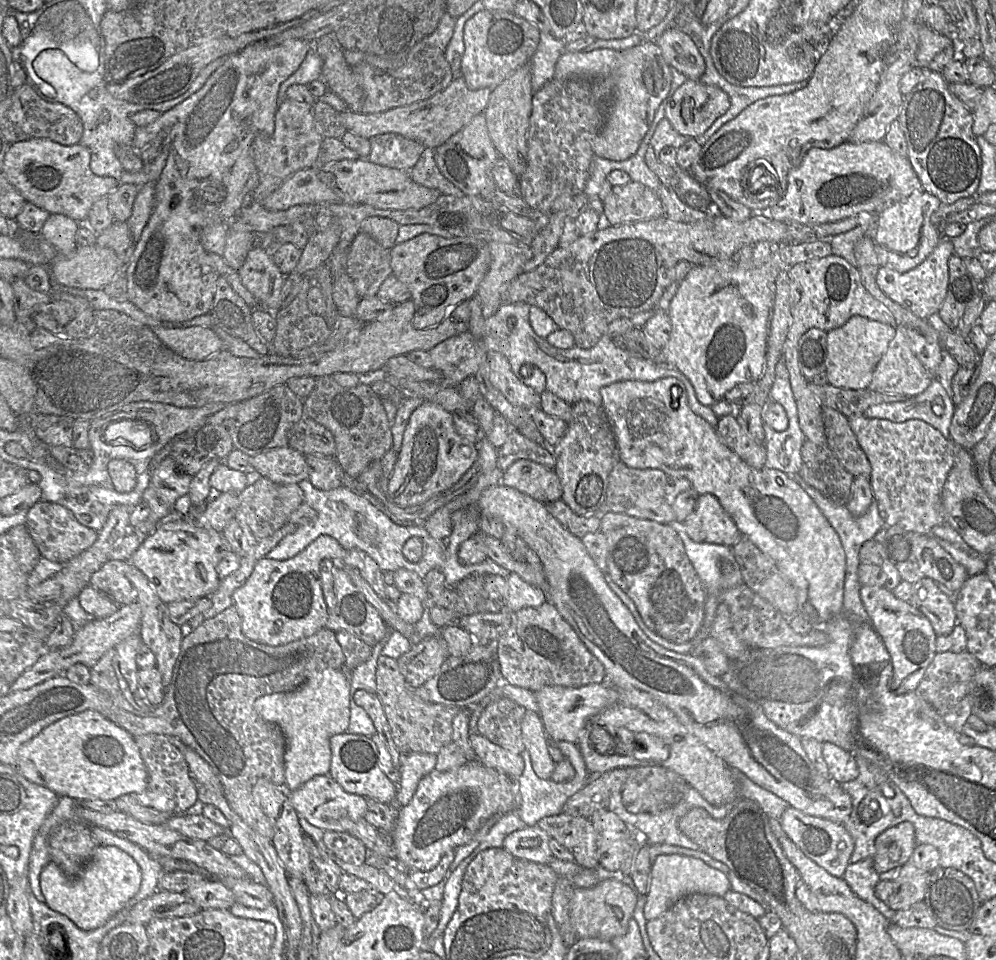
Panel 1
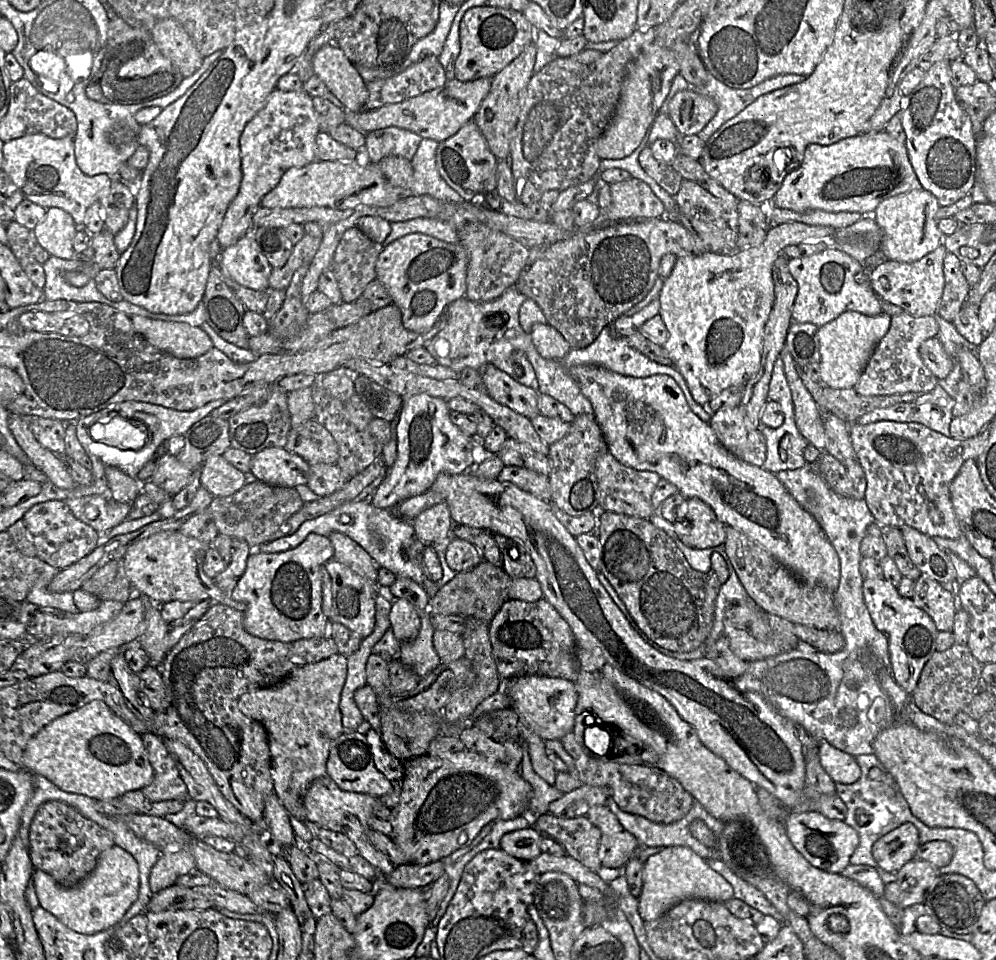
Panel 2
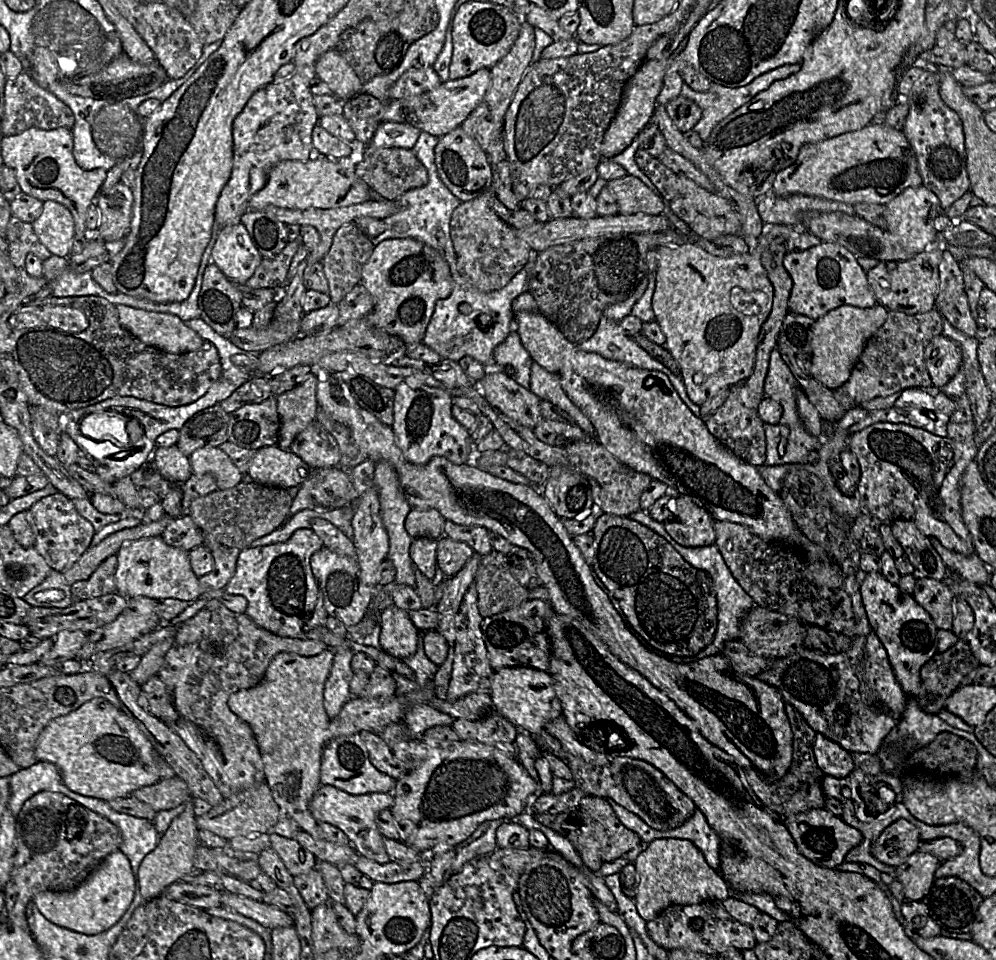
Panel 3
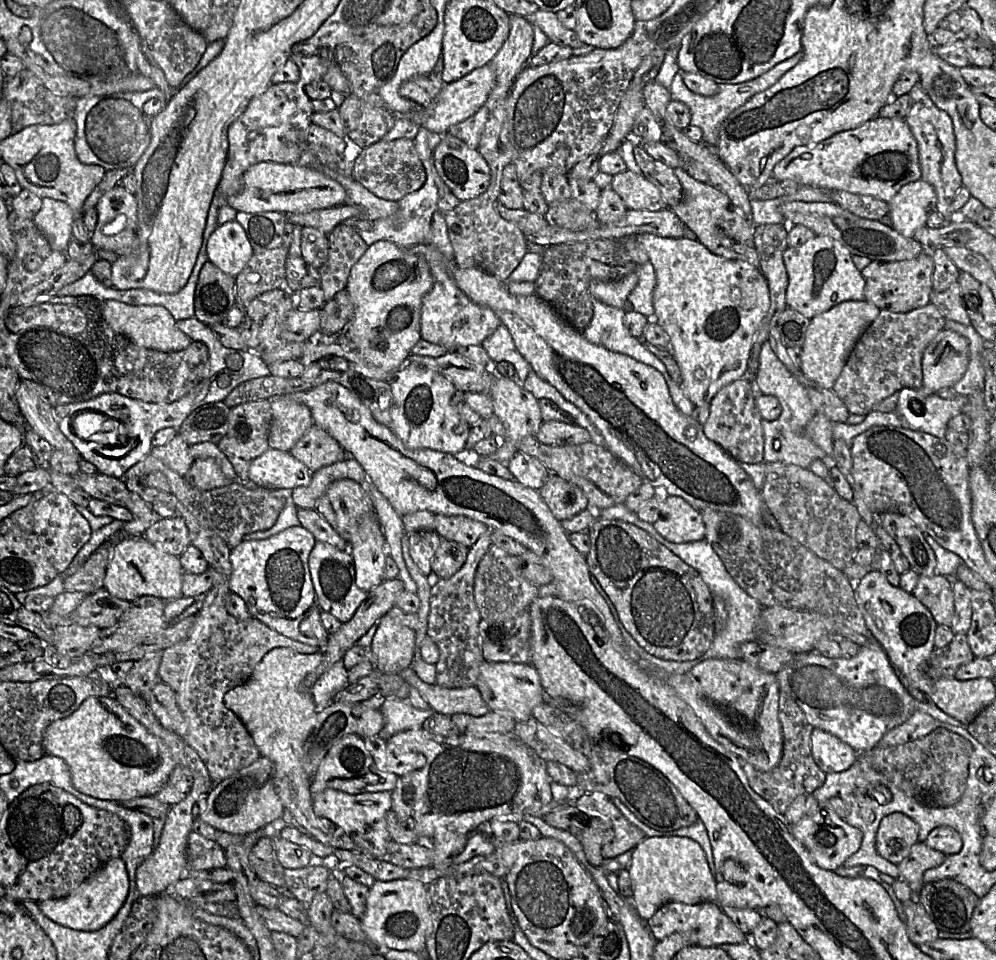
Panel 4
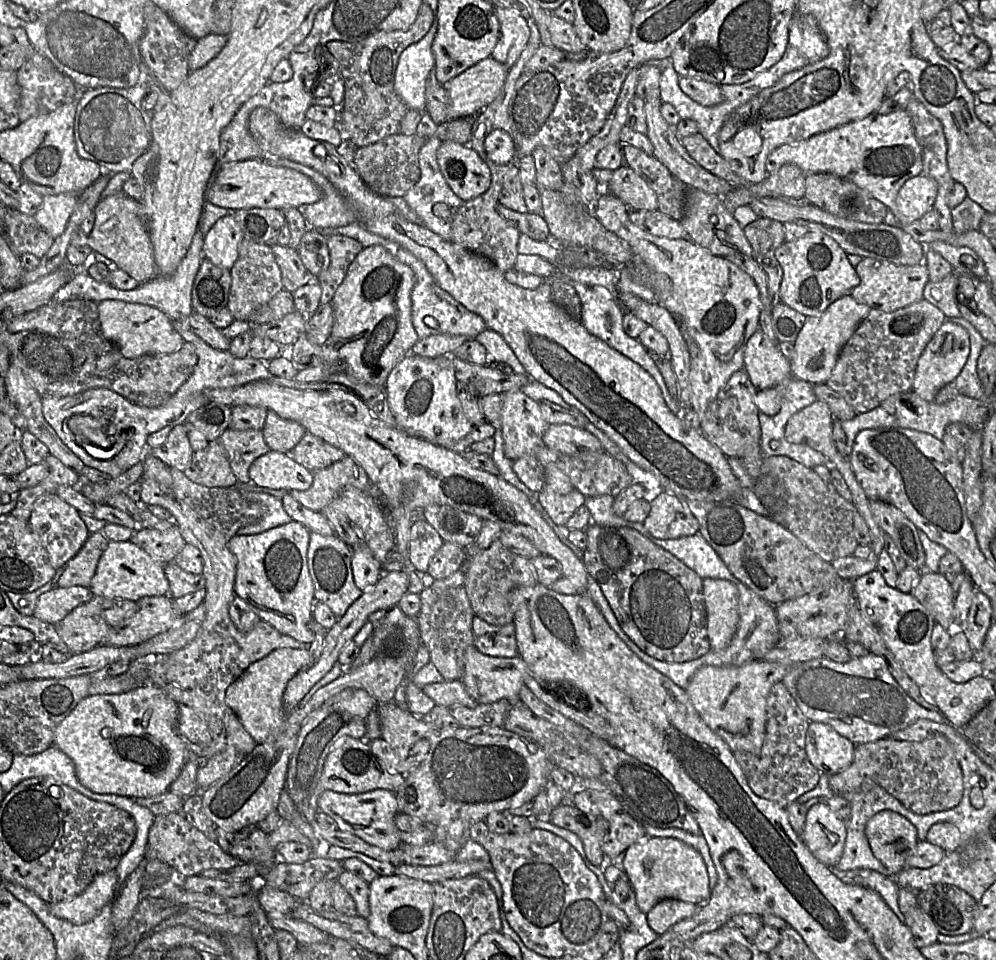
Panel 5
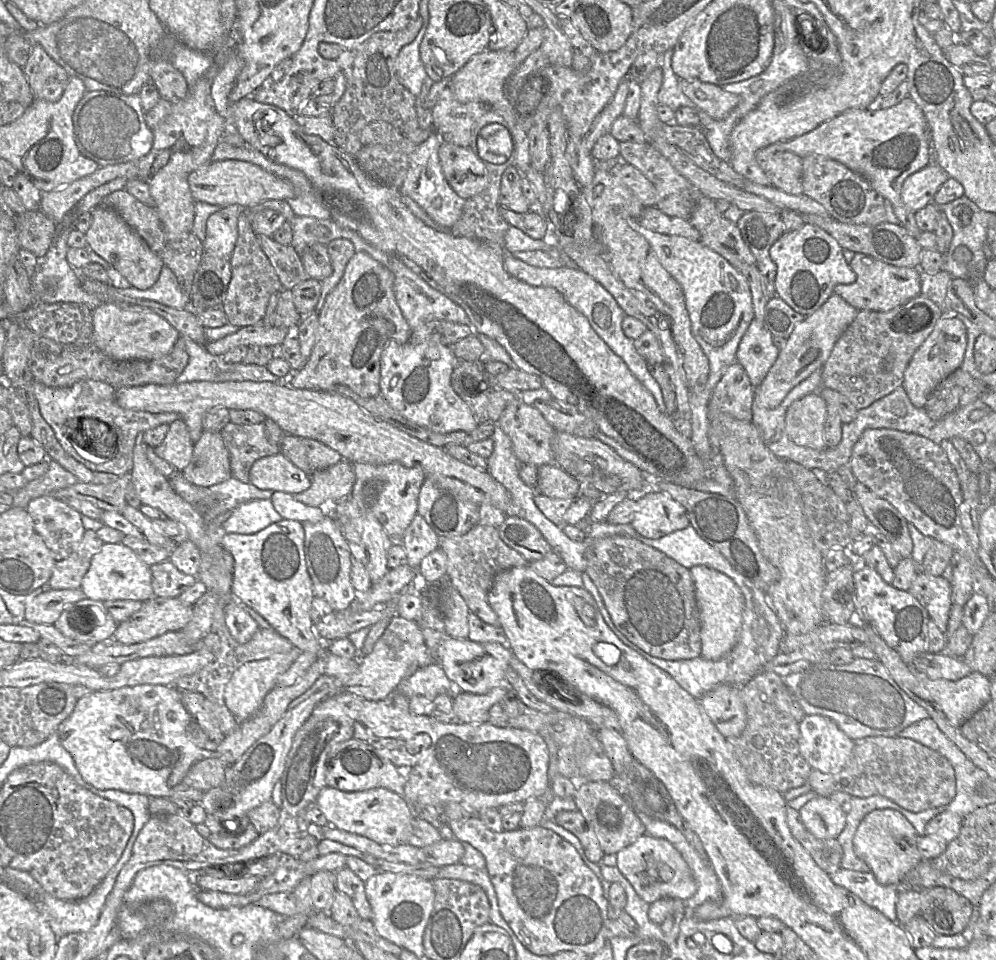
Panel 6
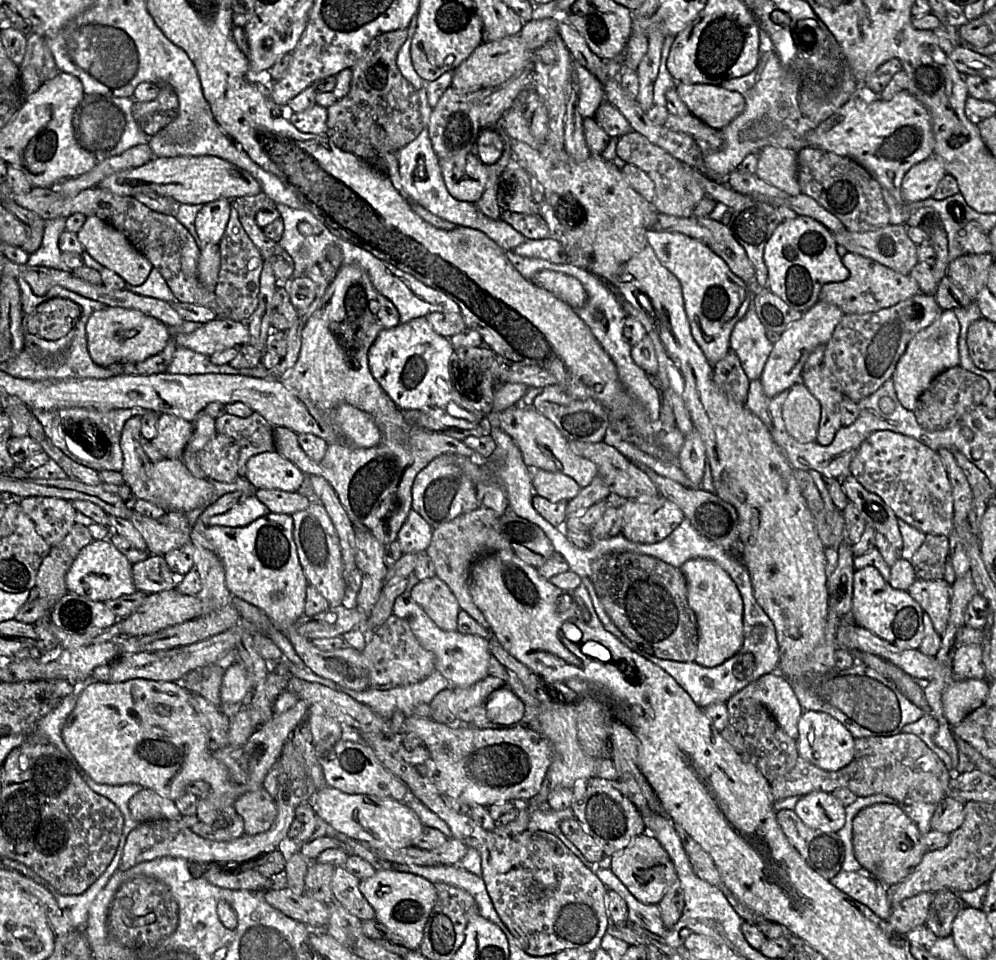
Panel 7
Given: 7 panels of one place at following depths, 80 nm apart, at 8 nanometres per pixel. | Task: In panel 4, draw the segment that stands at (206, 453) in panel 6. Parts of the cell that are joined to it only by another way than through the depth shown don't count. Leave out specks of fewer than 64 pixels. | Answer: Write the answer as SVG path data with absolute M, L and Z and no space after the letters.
M214 458L194 460L184 478L188 484L199 490L221 488L233 482L233 480L225 476L220 465Z

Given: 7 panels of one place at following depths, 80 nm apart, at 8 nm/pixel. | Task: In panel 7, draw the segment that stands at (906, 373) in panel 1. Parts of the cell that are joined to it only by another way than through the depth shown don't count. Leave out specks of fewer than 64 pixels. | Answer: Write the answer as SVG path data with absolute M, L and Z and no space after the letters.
M921 292L896 305L865 314L843 315L824 348L822 363L845 397L858 403L891 379L910 340L942 312L933 295Z

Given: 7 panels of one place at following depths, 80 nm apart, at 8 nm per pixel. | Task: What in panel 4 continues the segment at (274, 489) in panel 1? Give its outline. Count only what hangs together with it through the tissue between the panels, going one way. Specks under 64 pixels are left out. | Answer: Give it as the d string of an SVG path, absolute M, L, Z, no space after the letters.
M151 453L142 461L133 465L123 480L135 476L147 476L151 472L163 473L169 481L171 492L194 515L199 523L219 535L232 550L239 545L245 535L265 531L274 526L280 512L286 505L286 499L274 494L273 490L257 487L248 489L234 480L227 486L212 490L199 490L188 484L185 478L170 469Z

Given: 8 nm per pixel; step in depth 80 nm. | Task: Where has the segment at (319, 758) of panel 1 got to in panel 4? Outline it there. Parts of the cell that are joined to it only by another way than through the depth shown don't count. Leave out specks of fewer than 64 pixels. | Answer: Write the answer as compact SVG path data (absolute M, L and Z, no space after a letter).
M276 648L268 652L255 667L249 679L224 695L224 705L234 712L245 725L259 750L260 756L267 757L274 765L273 783L284 809L289 810L297 822L302 825L317 841L330 845L335 849L358 852L367 857L376 859L360 850L354 841L345 833L333 836L324 832L320 821L313 810L313 796L310 791L311 779L302 767L303 744L310 735L317 713L317 706L311 695L311 690L301 692L299 686L307 674L315 670L323 659L323 651L314 654L302 654L289 648Z

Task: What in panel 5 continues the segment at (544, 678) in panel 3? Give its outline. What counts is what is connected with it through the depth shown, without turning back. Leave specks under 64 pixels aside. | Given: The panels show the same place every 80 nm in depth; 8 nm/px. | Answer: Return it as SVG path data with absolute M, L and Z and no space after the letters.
M473 645L465 651L461 682L478 704L493 703L501 699L507 699L514 704L519 701L519 691L528 672L527 665L520 656L512 658L488 656Z

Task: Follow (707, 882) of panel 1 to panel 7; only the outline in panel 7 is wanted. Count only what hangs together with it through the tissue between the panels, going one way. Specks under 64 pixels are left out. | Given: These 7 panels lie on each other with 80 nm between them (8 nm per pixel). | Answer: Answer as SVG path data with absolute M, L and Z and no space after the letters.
M645 832L611 857L610 870L630 893L644 904L658 904L670 887L677 881L675 866L659 841Z

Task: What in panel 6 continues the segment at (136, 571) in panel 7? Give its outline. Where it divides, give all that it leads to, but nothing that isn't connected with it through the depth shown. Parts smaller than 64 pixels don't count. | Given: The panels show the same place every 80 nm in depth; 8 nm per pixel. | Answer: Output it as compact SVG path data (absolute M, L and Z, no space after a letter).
M169 560L150 566L153 597L178 598L198 580L179 571Z

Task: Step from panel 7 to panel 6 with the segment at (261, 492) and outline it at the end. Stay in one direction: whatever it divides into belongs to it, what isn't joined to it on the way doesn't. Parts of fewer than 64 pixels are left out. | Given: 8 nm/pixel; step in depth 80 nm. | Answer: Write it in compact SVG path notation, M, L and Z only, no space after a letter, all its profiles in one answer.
M274 492L270 498L275 510L283 519L300 523L318 523L327 515L326 508L307 506L286 492Z

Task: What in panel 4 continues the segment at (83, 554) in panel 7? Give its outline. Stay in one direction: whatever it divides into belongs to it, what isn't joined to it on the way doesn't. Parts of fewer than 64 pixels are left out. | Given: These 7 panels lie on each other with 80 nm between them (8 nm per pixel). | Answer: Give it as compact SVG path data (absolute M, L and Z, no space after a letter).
M143 536L122 537L114 542L103 589L112 596L129 602L142 596L154 596L164 601L170 601L183 597L182 577L185 573L179 556L156 549Z

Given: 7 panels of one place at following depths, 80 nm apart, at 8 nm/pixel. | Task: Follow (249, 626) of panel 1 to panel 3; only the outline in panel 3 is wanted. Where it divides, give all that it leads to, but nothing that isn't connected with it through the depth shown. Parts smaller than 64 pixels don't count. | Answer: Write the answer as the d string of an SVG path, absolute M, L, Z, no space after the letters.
M309 528L296 530L290 539L283 543L247 547L240 551L235 574L225 586L225 591L245 597L248 602L247 616L259 627L273 634L280 637L320 641L333 651L351 649L354 653L363 652L382 668L396 672L409 680L415 680L415 674L410 667L380 648L362 645L347 637L336 636L326 626L319 626L309 631L303 630L304 624L314 613L319 592L310 559L323 547L322 540Z

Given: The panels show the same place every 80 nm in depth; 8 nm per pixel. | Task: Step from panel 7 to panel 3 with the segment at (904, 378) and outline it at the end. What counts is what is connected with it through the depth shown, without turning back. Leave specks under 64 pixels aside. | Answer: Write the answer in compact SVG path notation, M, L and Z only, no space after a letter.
M940 334L926 345L924 361L933 386L942 388L961 368L962 351L955 341Z

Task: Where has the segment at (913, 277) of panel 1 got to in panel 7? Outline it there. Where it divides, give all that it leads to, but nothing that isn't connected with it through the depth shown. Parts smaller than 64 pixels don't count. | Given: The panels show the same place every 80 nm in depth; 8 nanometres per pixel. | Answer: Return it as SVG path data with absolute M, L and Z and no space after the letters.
M848 252L841 261L849 270L849 277L843 282L830 282L822 286L819 301L836 305L848 314L865 314L889 308L920 292L918 283L909 274L900 274L870 258Z

